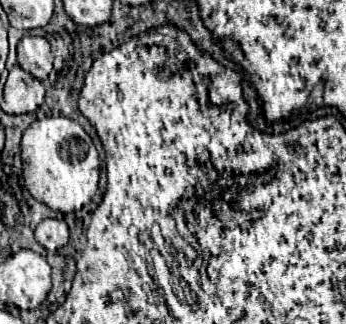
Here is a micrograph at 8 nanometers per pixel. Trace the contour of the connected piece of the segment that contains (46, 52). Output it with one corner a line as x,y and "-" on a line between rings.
23,37
17,43
17,61
21,69
37,79
47,79
53,69
53,53
45,37

